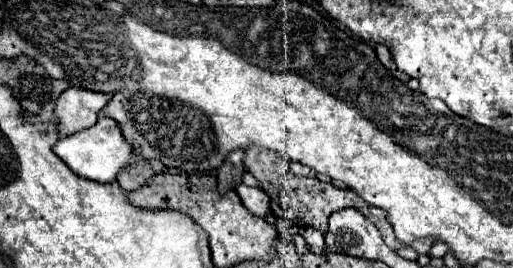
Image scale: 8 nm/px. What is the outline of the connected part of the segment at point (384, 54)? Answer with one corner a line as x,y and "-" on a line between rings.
378,44
378,46
376,46
376,54
378,54
378,60
380,60
380,62
382,62
382,64
384,64
384,66
386,66
386,68
388,68
388,70
390,70
390,72
394,74
394,76
402,78
404,82
408,80
408,76
406,76
406,74
402,74
402,72
398,72
398,70
396,70
396,64
394,64
394,58
392,58
392,54
390,54
390,50
388,50
386,46

